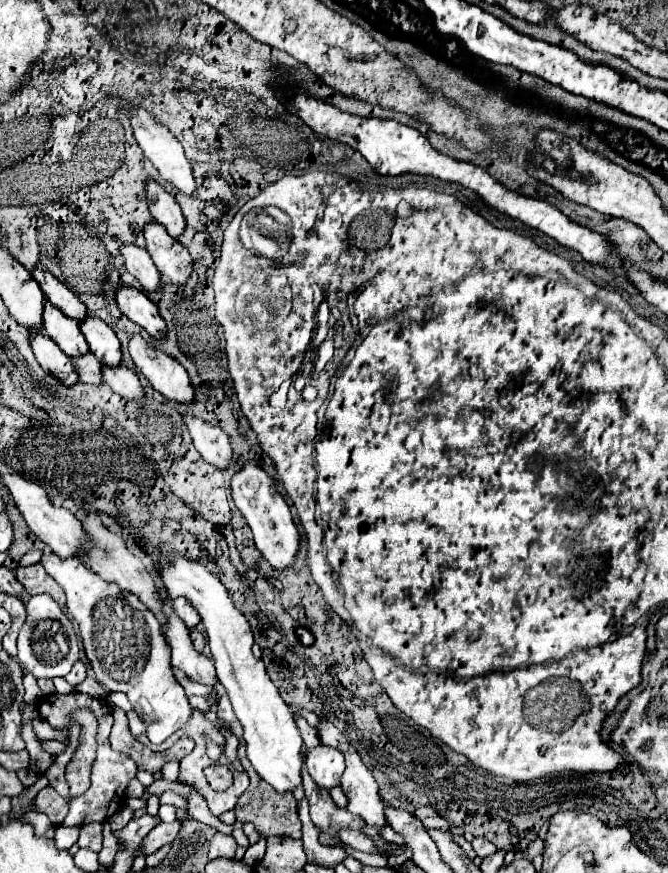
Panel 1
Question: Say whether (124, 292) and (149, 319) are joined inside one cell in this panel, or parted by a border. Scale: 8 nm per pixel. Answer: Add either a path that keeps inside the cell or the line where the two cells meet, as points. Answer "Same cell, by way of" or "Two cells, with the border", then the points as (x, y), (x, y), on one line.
Same cell, by way of (140, 304)

